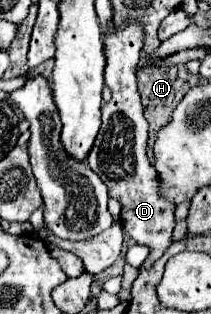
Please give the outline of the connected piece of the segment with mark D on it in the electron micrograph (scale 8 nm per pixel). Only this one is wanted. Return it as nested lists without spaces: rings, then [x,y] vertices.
[[[127,20],[123,26],[111,24],[111,30],[103,30],[103,52],[107,58],[105,66],[105,84],[111,88],[113,98],[103,104],[103,124],[97,134],[95,146],[87,156],[89,168],[99,174],[99,178],[105,182],[109,196],[117,198],[123,206],[121,212],[121,224],[125,232],[137,242],[147,246],[151,252],[142,267],[149,269],[163,256],[167,246],[171,244],[171,232],[175,226],[173,210],[175,206],[167,202],[159,194],[159,180],[157,172],[153,170],[149,158],[147,158],[147,128],[149,122],[143,116],[141,98],[137,92],[137,80],[135,80],[135,68],[141,60],[141,48],[143,48],[143,36],[145,28],[137,20]]]

